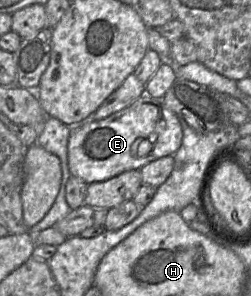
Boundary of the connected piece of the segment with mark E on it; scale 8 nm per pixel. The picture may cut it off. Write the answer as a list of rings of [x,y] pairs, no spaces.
[[[146,93],[128,107],[102,119],[88,120],[71,128],[68,141],[68,166],[71,176],[82,179],[87,184],[102,182],[125,171],[141,169],[146,164],[164,156],[174,155],[180,148],[183,131],[178,116],[168,110],[160,98]]]

